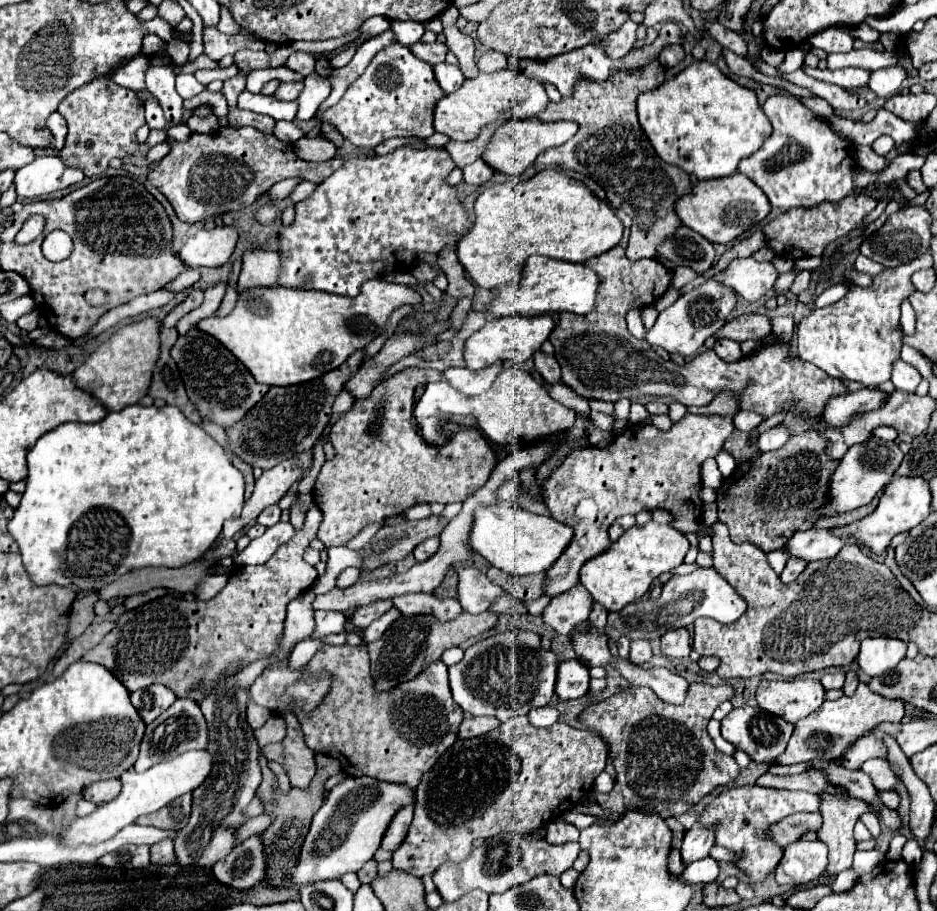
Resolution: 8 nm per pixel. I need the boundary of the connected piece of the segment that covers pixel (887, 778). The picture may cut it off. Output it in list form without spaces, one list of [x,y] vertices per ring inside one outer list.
[[[879,758],[867,760],[867,762],[861,766],[861,770],[871,776],[873,784],[875,784],[875,788],[877,788],[879,792],[881,792],[881,790],[893,790],[893,788],[901,782],[901,780],[891,772],[891,766],[889,766],[887,760],[879,760]]]

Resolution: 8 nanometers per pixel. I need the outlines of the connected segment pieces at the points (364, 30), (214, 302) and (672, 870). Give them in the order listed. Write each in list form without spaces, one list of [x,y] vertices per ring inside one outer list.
[[[373,16],[373,18],[369,18],[369,20],[361,26],[355,42],[365,42],[365,40],[369,40],[369,38],[375,38],[375,36],[383,34],[385,30],[389,30],[389,20],[383,18],[383,16]]]
[[[217,282],[213,288],[205,290],[205,302],[203,302],[203,306],[199,306],[199,308],[193,310],[191,314],[187,314],[183,320],[179,320],[179,324],[177,324],[179,334],[187,334],[187,330],[189,330],[193,324],[197,324],[199,320],[207,318],[209,314],[215,314],[215,310],[219,308],[219,304],[221,304],[221,300],[223,300],[223,296],[225,296],[225,288],[227,288],[225,282]]]
[[[675,844],[671,846],[671,850],[669,850],[669,856],[667,856],[667,868],[669,868],[669,874],[671,874],[671,878],[677,878],[677,876],[681,876],[685,867],[681,864],[681,857],[679,850],[675,848]]]

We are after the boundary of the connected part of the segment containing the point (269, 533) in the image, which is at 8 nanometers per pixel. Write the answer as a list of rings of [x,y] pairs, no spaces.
[[[279,522],[271,528],[267,528],[263,536],[251,540],[251,544],[245,550],[237,552],[237,556],[233,558],[235,566],[267,562],[281,544],[285,544],[289,538],[293,538],[293,534],[295,534],[295,528],[289,522]]]

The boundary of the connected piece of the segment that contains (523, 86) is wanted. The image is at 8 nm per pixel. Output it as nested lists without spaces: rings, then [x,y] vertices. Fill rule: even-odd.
[[[509,68],[493,72],[493,74],[479,74],[477,78],[465,80],[463,86],[447,94],[439,100],[435,108],[435,130],[449,136],[457,142],[475,140],[483,126],[495,120],[525,120],[537,118],[549,104],[545,88],[541,82],[527,78],[525,74],[511,72]]]

